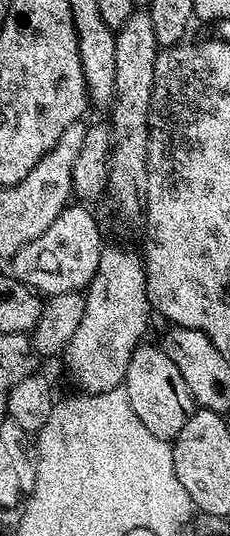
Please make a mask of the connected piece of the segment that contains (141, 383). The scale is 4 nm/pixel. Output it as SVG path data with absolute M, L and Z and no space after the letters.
M159 345L136 347L134 356L130 356L130 368L126 368L123 388L128 393L130 408L134 408L134 416L138 416L154 436L174 440L178 432L182 432L182 424L190 420L194 409L190 388L186 388L186 380L182 380L182 372L178 372L174 360L170 360Z

